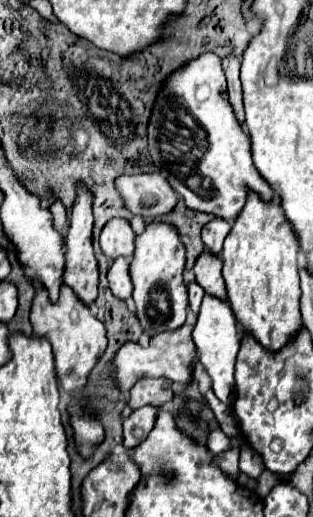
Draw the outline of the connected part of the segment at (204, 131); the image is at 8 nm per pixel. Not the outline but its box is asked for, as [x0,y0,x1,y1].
[147,53,273,219]

